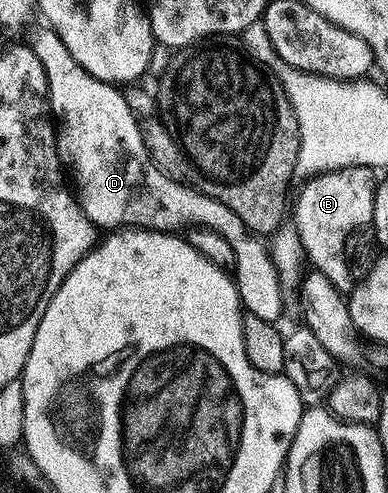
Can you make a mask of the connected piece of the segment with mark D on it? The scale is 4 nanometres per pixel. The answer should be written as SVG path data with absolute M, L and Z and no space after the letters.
M41 28L28 38L28 44L40 59L40 67L44 67L50 112L56 118L58 155L63 162L74 161L72 185L87 219L99 230L106 229L102 231L154 229L174 233L182 231L178 229L211 229L224 235L232 243L234 273L243 306L260 319L277 322L282 313L283 278L267 246L265 249L258 242L261 240L247 229L232 207L224 207L209 192L176 183L158 168L146 149L142 126L128 107L125 92L93 77L72 59L72 51L64 47L64 39L54 29Z

